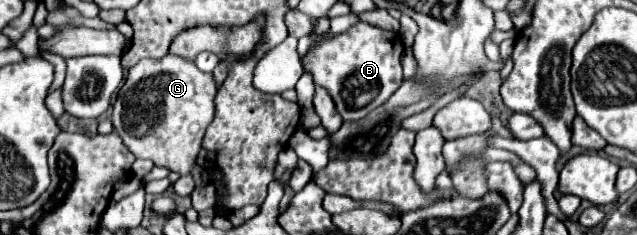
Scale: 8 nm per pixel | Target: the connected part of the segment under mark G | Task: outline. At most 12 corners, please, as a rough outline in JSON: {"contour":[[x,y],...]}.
{"contour":[[172,54],[130,68],[112,124],[136,158],[188,174],[214,76]]}

